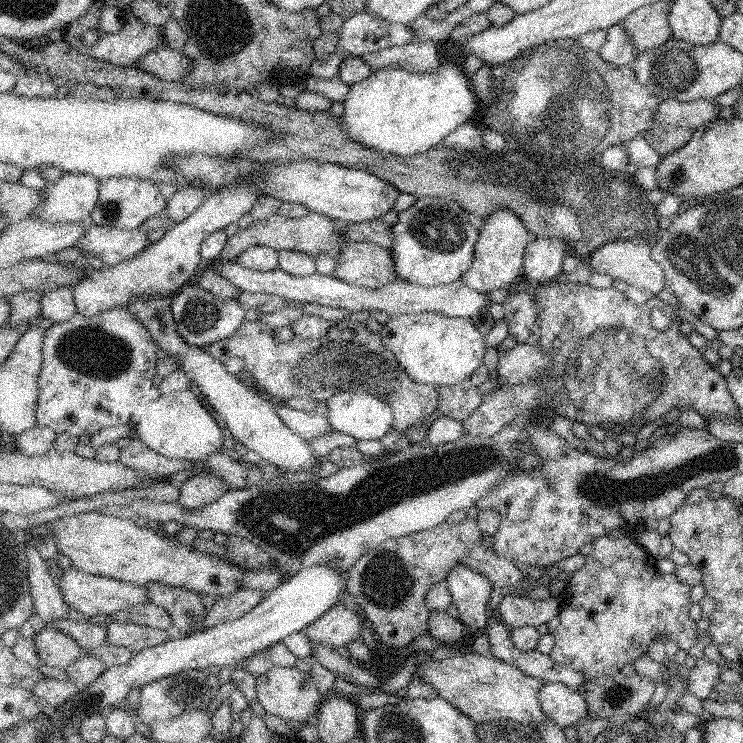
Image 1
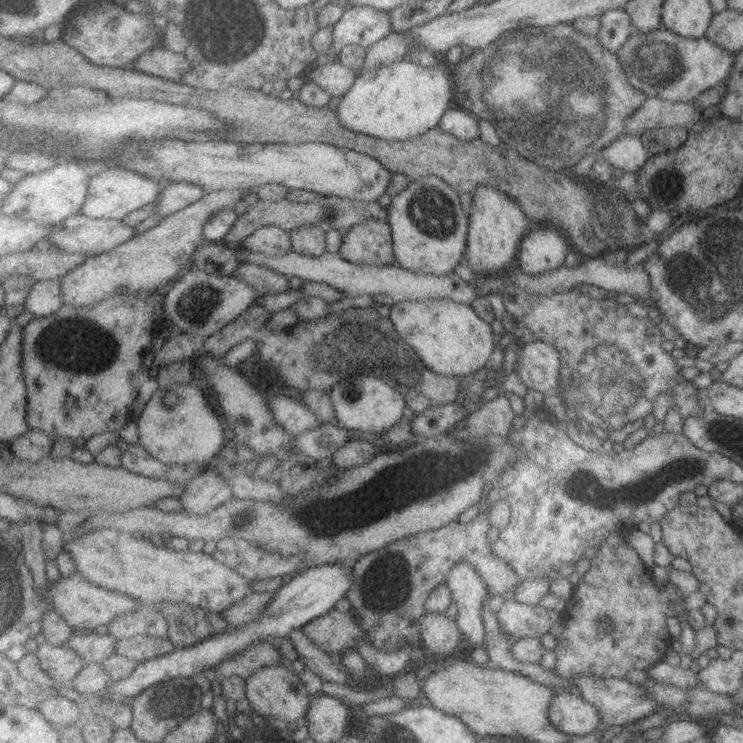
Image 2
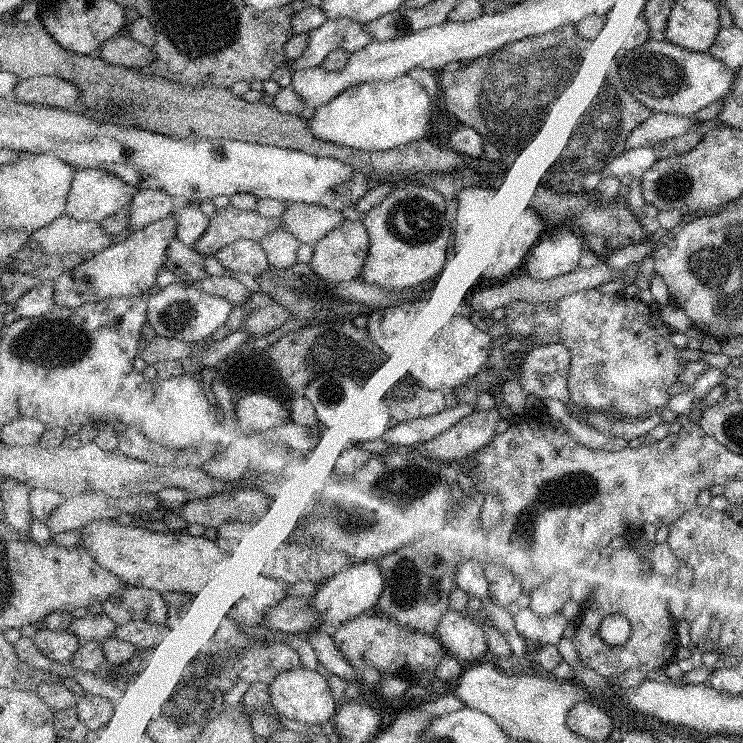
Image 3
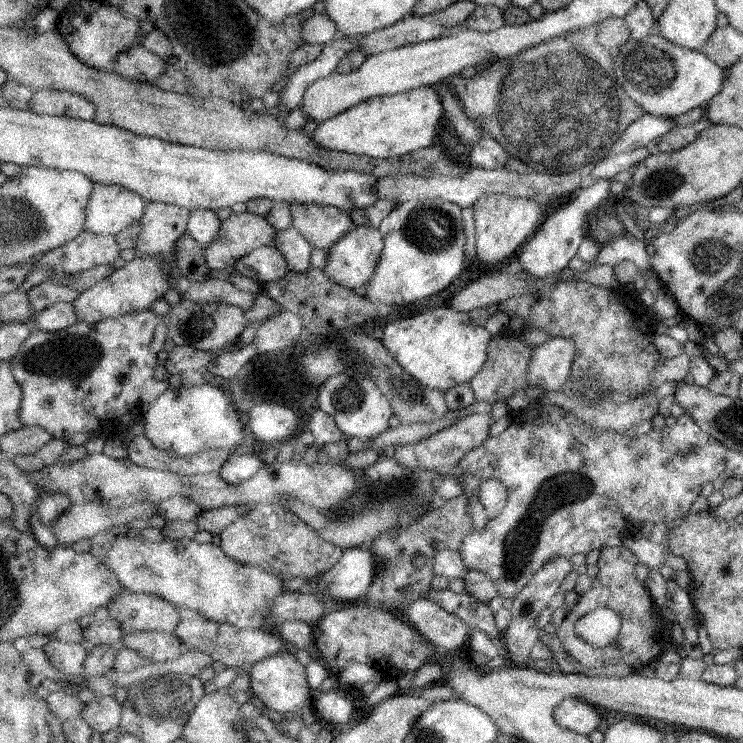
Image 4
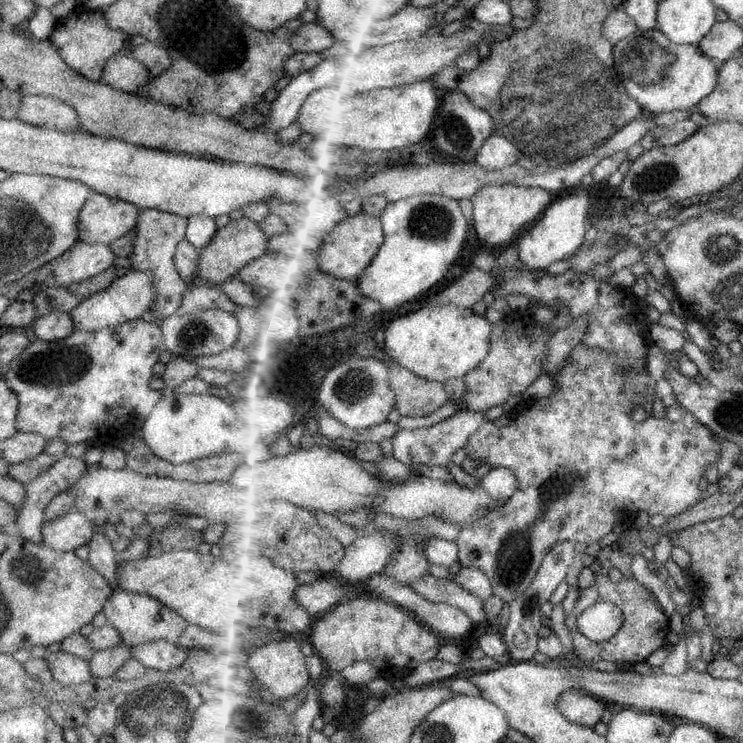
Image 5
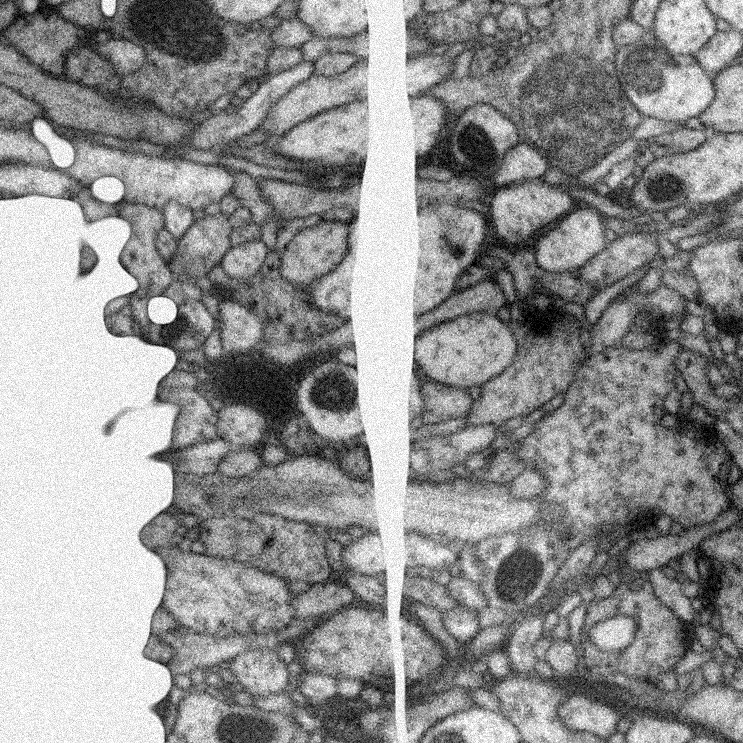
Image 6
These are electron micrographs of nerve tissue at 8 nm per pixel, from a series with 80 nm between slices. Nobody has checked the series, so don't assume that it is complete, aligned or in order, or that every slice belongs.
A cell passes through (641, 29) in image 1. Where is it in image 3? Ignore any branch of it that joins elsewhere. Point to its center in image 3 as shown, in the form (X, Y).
(660, 7)

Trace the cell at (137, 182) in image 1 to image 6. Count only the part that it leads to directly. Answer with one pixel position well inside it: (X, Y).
(95, 213)

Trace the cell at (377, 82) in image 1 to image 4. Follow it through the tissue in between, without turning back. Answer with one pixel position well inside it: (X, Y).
(387, 126)

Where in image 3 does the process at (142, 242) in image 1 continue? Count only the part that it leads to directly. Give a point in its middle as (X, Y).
(65, 236)

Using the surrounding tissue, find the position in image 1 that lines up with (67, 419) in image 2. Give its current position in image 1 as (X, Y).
(71, 417)

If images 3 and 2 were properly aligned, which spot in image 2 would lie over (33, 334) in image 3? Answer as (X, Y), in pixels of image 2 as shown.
(44, 338)

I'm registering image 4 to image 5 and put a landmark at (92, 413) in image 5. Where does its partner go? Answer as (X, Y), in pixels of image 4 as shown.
(94, 405)

